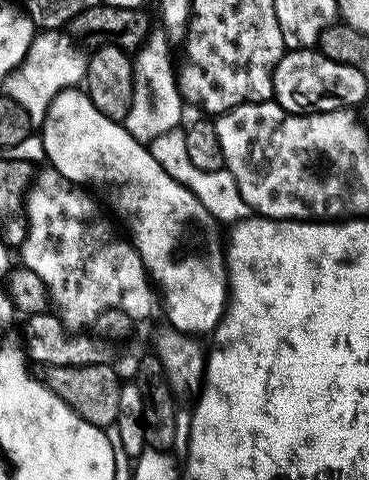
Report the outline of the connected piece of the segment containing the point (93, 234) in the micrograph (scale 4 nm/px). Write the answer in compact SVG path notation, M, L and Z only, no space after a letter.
M44 169L44 171L40 170L38 174L36 174L31 184L31 189L27 193L27 236L21 248L21 254L23 254L23 259L21 259L22 266L27 267L33 273L37 273L37 277L41 277L41 281L47 287L47 294L50 302L53 304L54 310L59 316L59 320L63 322L64 327L75 333L90 328L99 320L99 316L102 315L104 311L112 309L122 311L123 314L128 315L131 320L139 321L139 319L149 318L151 310L153 310L154 307L156 310L157 307L157 292L151 282L151 278L147 275L147 270L141 261L141 257L137 253L137 249L131 243L130 238L122 237L123 239L119 239L118 233L115 232L116 224L114 222L111 224L110 221L99 212L99 207L95 204L94 198L96 199L96 196L92 194L88 188L78 183L70 183L68 179L61 177L61 173L50 169Z

